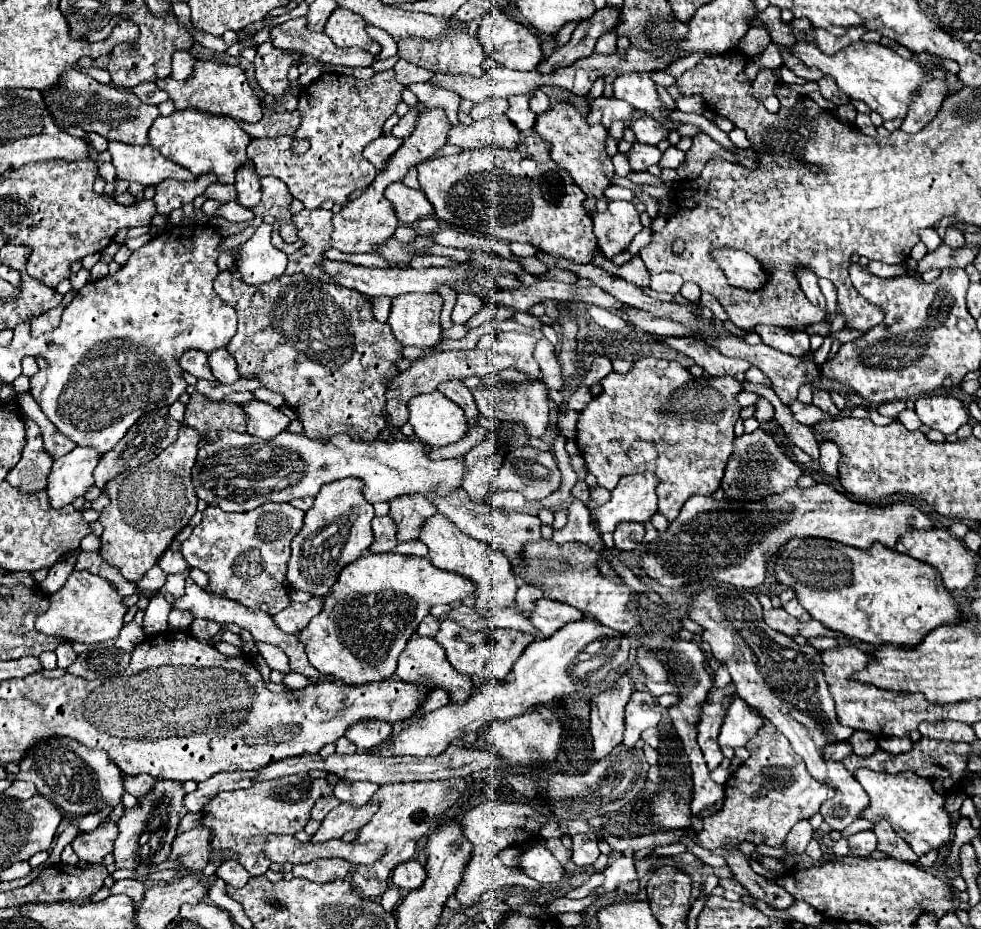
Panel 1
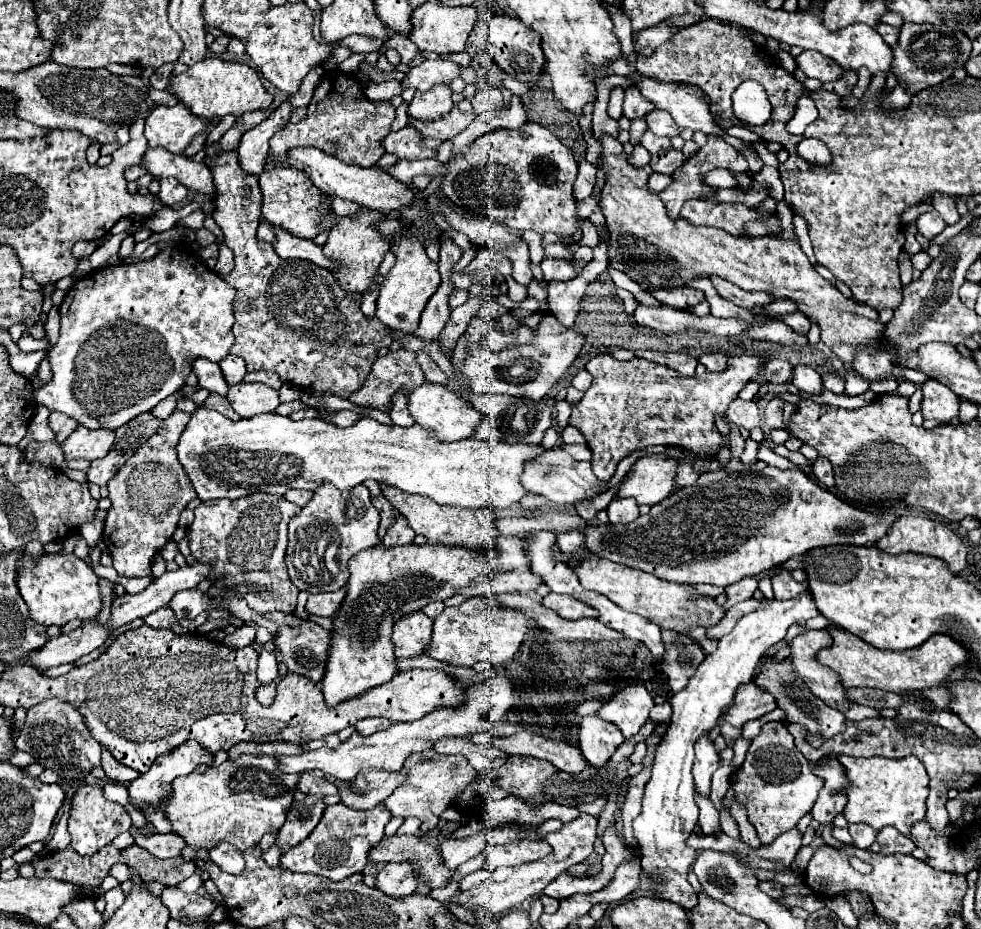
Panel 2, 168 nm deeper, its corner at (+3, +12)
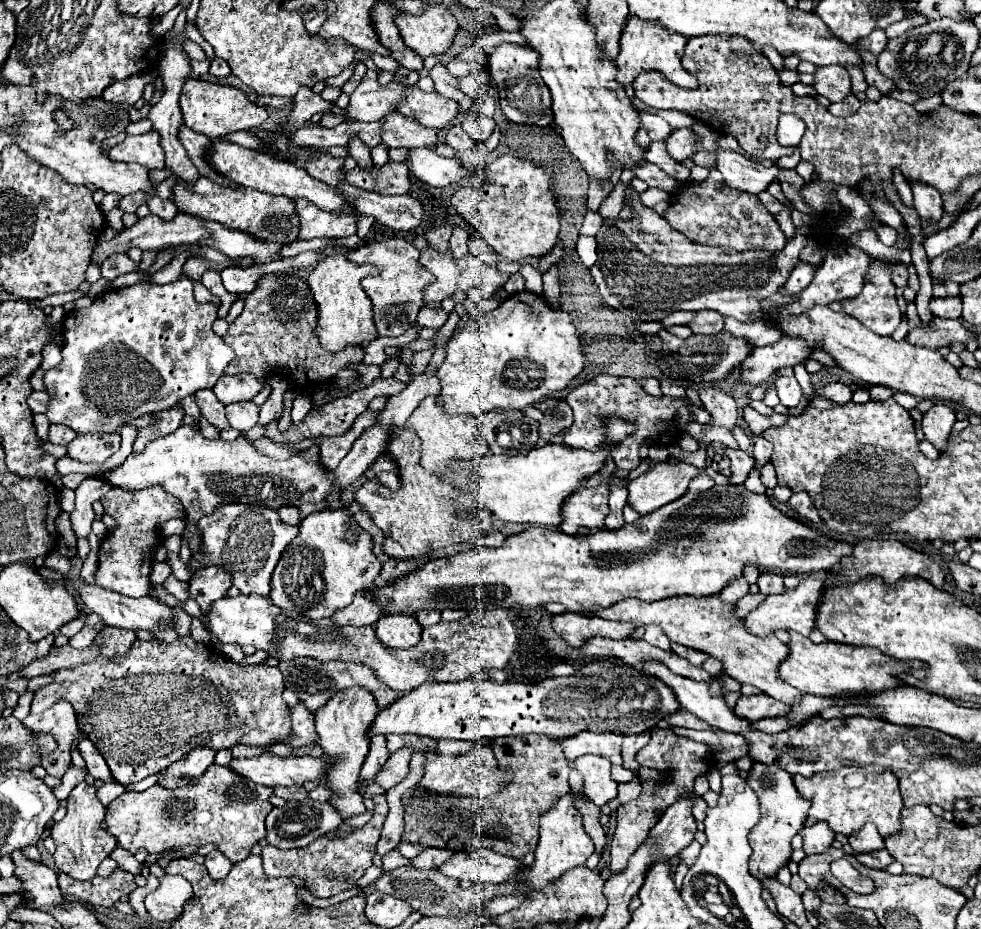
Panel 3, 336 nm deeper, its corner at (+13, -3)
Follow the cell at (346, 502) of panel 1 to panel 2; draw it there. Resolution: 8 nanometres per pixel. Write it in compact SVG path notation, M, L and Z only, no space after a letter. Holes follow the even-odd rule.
M322 485L322 489L316 489L314 497L308 501L308 505L302 509L302 513L290 521L290 527L288 527L290 541L288 541L288 549L286 549L286 567L288 567L288 575L290 575L292 583L300 591L308 591L308 593L336 591L336 589L344 587L350 577L350 571L348 571L350 557L354 557L356 553L360 553L364 549L378 547L378 543L380 543L378 523L380 523L378 509L372 505L370 493L364 485L358 485L350 493L342 493L334 485Z

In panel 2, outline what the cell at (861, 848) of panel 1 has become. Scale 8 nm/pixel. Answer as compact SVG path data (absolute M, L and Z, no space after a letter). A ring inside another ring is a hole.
M854 823L854 825L848 825L848 829L858 849L870 849L870 845L876 841L876 835L878 835L878 831L872 829L868 823Z

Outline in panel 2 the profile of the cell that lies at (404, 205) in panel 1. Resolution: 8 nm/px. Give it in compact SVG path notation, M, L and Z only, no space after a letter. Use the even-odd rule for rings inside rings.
M294 147L288 151L288 165L294 169L304 171L314 185L318 185L318 189L322 189L324 193L332 195L332 197L342 197L348 201L354 201L366 209L400 209L410 205L414 193L410 191L408 185L396 181L394 177L390 177L386 171L382 171L380 167L370 167L370 169L362 169L360 165L346 165L344 161L324 153L322 149L316 147Z

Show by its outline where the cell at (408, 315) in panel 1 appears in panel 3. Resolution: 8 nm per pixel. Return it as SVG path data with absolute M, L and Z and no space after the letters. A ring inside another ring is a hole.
M402 238L364 244L356 250L350 250L348 254L348 258L356 264L368 262L380 270L380 276L368 276L362 280L362 288L366 290L374 306L374 324L380 336L404 334L416 322L418 310L424 306L424 288L432 284L432 274L420 264L418 256L420 252Z

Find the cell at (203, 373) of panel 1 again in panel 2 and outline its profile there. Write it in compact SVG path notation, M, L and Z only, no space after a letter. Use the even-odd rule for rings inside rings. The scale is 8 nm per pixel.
M194 361L194 373L200 379L200 387L208 389L210 393L228 395L228 383L218 365L212 361Z

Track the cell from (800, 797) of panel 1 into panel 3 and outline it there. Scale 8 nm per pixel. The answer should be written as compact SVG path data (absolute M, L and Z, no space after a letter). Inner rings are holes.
M752 764L748 778L748 786L756 792L760 800L760 820L752 832L748 832L748 842L752 848L750 856L750 874L758 880L764 876L774 876L780 866L784 866L792 854L790 840L804 828L804 820L808 816L808 800L804 800L794 786L792 774L784 772L778 764Z

